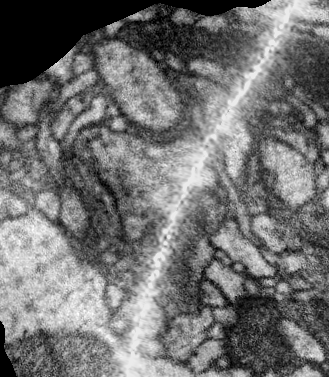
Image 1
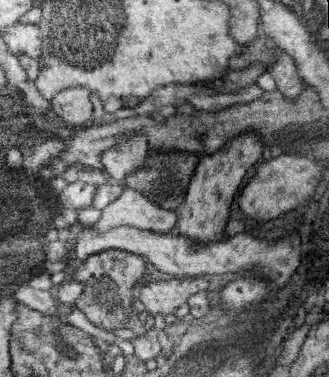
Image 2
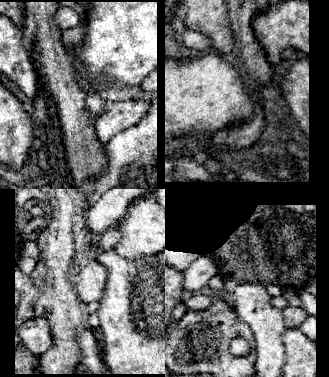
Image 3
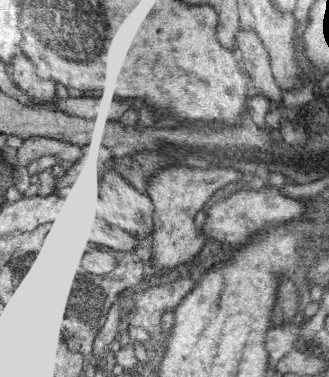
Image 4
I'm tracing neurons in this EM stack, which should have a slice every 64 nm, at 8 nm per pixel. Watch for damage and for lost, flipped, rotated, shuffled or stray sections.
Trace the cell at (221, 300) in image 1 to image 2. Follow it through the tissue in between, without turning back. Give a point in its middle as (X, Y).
(80, 173)

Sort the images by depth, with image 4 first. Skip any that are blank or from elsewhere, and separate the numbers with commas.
4, 3, 2, 1

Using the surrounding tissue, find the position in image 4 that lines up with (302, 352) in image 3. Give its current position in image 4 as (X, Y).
(104, 200)

